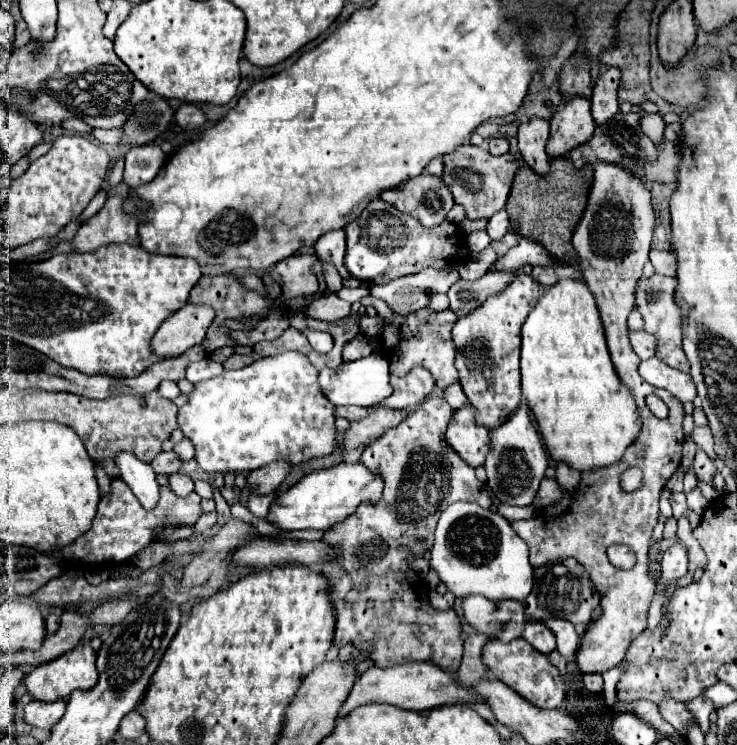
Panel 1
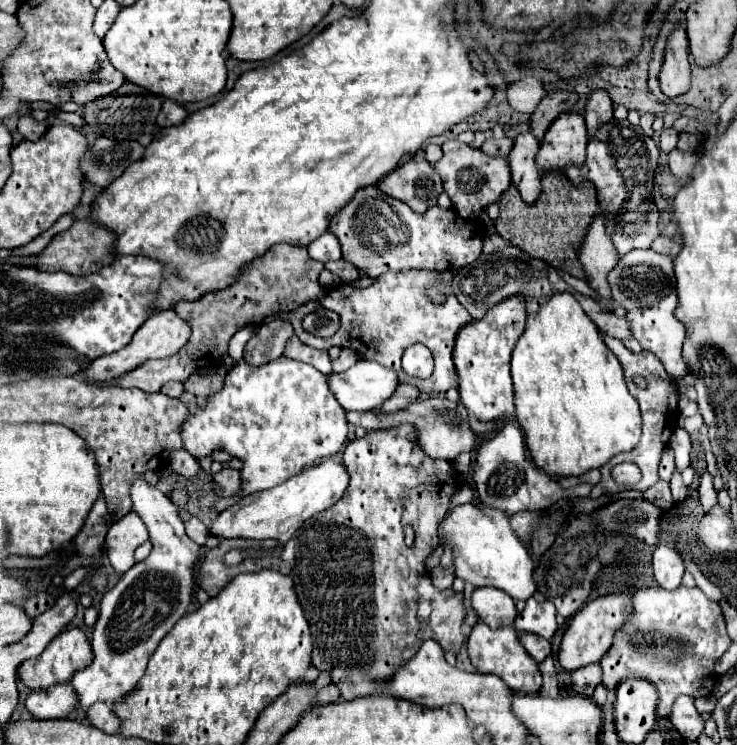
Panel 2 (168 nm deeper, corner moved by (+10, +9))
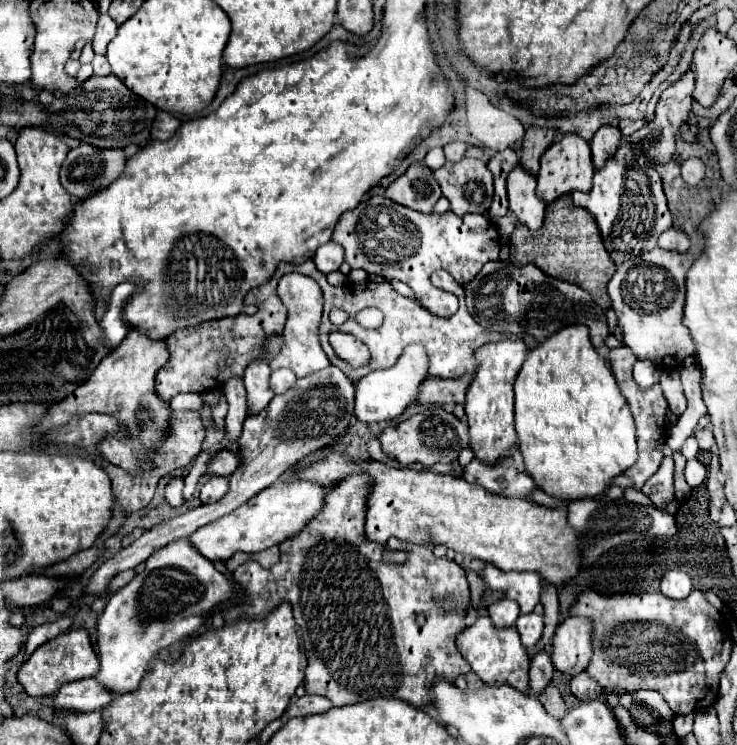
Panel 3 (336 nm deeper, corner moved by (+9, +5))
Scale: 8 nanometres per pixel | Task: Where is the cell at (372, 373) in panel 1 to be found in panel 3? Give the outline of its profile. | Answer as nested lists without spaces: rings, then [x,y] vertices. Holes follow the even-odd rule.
[[[415,343],[415,345],[409,345],[401,353],[399,361],[393,367],[389,367],[387,371],[373,371],[367,377],[363,377],[355,385],[355,417],[363,423],[379,423],[379,421],[391,421],[391,419],[397,419],[399,415],[403,415],[405,409],[411,407],[415,403],[415,399],[419,397],[419,389],[429,375],[427,359],[429,359],[429,355],[427,355],[425,347]]]

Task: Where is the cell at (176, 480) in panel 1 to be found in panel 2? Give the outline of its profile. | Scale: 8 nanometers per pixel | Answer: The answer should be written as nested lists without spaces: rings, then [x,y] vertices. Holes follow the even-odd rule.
[[[130,511],[120,521],[112,523],[106,535],[106,553],[110,565],[120,573],[128,571],[136,563],[134,561],[136,547],[142,545],[144,541],[148,541],[148,529],[134,511]]]

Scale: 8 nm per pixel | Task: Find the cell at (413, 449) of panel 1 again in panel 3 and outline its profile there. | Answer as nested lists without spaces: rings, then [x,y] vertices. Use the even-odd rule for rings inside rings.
[[[351,475],[327,491],[321,511],[293,537],[279,545],[279,561],[263,569],[257,561],[247,561],[233,573],[235,583],[241,587],[241,599],[233,607],[223,611],[225,623],[237,619],[263,619],[281,601],[291,603],[293,617],[305,635],[307,651],[307,675],[305,693],[323,695],[335,707],[359,703],[375,697],[397,697],[417,709],[433,705],[431,687],[437,679],[455,683],[459,675],[467,675],[471,669],[455,647],[455,637],[467,625],[469,585],[463,567],[449,559],[437,559],[431,545],[413,545],[401,539],[389,539],[385,545],[377,545],[365,539],[365,501],[369,493],[369,475]],[[383,549],[407,551],[403,565],[385,563]],[[443,603],[453,603],[455,611],[441,611]]]

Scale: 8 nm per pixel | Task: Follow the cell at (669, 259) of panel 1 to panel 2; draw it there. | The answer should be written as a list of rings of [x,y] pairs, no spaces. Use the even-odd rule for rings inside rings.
[[[658,237],[654,243],[652,243],[652,249],[662,253],[662,255],[670,255],[670,257],[676,257],[678,251],[682,249],[682,241],[680,239],[670,239],[670,237]]]

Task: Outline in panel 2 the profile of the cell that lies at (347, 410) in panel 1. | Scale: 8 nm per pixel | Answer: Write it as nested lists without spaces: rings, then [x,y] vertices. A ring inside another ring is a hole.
[[[428,397],[428,399],[418,399],[410,403],[404,411],[398,411],[394,415],[374,415],[372,411],[346,411],[346,419],[354,427],[364,427],[364,429],[386,429],[402,423],[412,423],[418,429],[418,441],[420,447],[426,451],[426,455],[434,459],[446,459],[454,461],[462,451],[472,451],[476,449],[476,433],[468,427],[468,417],[466,409],[462,403],[452,403],[446,397]]]

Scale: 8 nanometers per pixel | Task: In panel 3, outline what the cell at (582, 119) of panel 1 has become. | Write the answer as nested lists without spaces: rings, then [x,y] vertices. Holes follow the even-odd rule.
[[[573,133],[563,135],[561,141],[553,143],[541,157],[541,171],[537,177],[537,197],[549,205],[561,195],[569,195],[573,191],[583,191],[583,193],[591,191],[593,173],[595,173],[595,167],[591,163],[589,143]]]

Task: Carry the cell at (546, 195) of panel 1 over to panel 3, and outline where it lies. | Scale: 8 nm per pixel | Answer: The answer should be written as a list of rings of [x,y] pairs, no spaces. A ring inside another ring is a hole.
[[[563,195],[555,201],[553,207],[547,205],[545,217],[547,219],[539,231],[527,231],[527,227],[517,223],[509,239],[511,263],[517,267],[531,263],[539,267],[545,275],[583,287],[603,309],[611,309],[611,303],[607,299],[607,283],[617,267],[603,247],[599,229],[595,227],[595,219],[591,217],[591,213],[575,207],[571,203],[571,195]]]

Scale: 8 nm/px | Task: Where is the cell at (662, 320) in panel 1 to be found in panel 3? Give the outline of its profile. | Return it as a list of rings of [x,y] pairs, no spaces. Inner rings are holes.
[[[655,247],[631,259],[631,263],[619,265],[609,281],[607,293],[613,311],[619,317],[623,341],[637,359],[647,359],[663,369],[669,369],[679,367],[695,353],[689,329],[681,321],[685,307],[685,279],[695,259],[697,255],[693,253],[675,253]]]

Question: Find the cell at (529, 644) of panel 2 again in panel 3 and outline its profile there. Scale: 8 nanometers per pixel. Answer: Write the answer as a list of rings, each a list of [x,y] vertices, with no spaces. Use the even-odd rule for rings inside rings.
[[[541,651],[537,655],[533,655],[531,659],[531,669],[529,669],[529,687],[531,687],[531,693],[535,695],[541,695],[543,689],[549,685],[549,681],[553,679],[553,663],[551,663],[551,657],[549,653]]]

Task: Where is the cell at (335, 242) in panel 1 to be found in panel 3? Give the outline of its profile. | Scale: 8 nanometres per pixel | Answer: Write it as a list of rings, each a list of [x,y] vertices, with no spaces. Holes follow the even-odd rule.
[[[329,241],[329,243],[325,243],[323,247],[317,249],[313,261],[315,261],[317,269],[319,269],[323,275],[333,273],[333,271],[337,271],[337,269],[341,267],[341,263],[343,263],[343,247],[339,247],[339,243]]]

